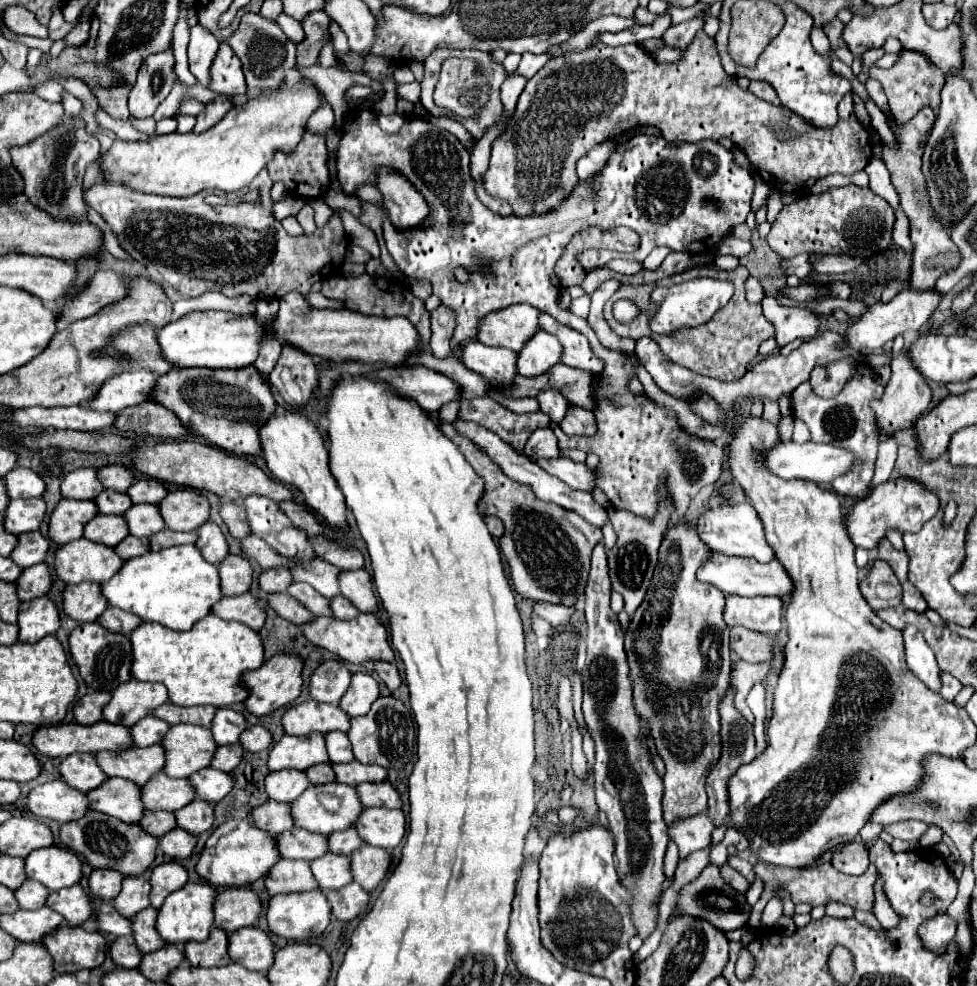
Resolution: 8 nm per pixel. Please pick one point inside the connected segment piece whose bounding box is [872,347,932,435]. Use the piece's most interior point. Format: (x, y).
(907, 395)

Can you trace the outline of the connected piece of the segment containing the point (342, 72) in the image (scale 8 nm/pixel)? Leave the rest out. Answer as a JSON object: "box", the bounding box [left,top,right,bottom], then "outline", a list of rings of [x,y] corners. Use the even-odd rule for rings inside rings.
{"box":[293,64,384,130],"outline":[[[320,64],[306,68],[299,68],[296,65],[293,68],[301,74],[301,78],[310,79],[320,91],[324,91],[324,97],[328,99],[328,103],[334,109],[335,122],[333,127],[338,125],[340,130],[344,125],[344,117],[349,110],[346,101],[344,101],[344,91],[348,87],[352,87],[354,83],[366,85],[374,91],[372,103],[380,103],[384,99],[384,87],[382,87],[380,81],[374,81],[364,73],[352,73],[344,65],[330,67],[330,69],[324,69],[324,67],[320,67]]]}

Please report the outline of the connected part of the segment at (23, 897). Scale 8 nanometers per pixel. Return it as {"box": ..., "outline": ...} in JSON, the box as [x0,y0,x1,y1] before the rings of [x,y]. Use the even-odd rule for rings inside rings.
{"box":[14,879,50,909],"outline":[[[26,879],[26,881],[14,891],[20,909],[40,909],[40,907],[44,907],[44,901],[46,901],[48,893],[50,893],[50,891],[48,891],[42,883],[32,881],[32,879]]]}

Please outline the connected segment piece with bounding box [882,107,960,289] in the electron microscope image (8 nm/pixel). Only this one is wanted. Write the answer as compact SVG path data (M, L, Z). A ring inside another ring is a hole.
M924 107L910 123L898 127L898 151L890 151L884 147L884 157L882 157L882 161L886 163L886 167L892 175L892 183L900 195L900 207L904 209L904 213L910 219L910 229L912 229L910 237L914 243L914 265L912 265L912 287L914 289L932 289L934 283L938 281L938 277L946 275L948 271L952 271L960 265L960 261L956 263L956 245L942 231L940 223L934 221L934 213L932 213L928 195L924 191L926 185L924 185L924 175L920 171L920 165L922 165L920 141L928 135L932 125L934 125L934 113L932 113L932 109ZM928 261L932 261L934 267L926 267Z

